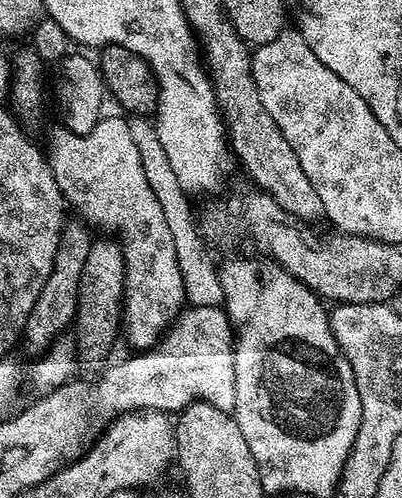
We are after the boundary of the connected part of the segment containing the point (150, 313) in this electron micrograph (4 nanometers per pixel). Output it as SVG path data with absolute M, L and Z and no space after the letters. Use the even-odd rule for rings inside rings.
M122 115L103 117L86 135L76 135L61 127L55 129L50 137L48 160L67 206L73 212L75 209L87 226L107 229L105 232L116 235L121 244L125 269L121 332L124 337L126 333L131 350L153 349L178 320L187 300L171 228L145 178L128 120Z

